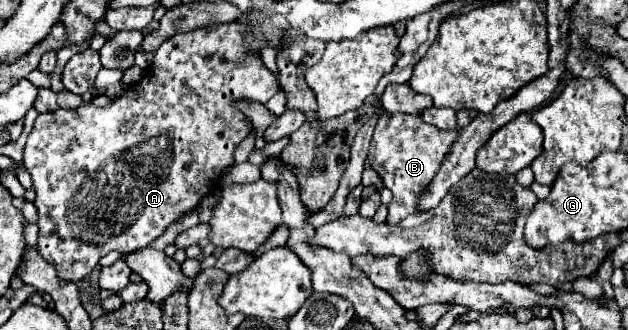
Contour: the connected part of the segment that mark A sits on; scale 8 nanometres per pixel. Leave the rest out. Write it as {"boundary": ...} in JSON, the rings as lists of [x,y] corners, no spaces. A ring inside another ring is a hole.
{"boundary":[[[239,21],[223,23],[223,25],[207,25],[203,29],[193,29],[193,31],[187,31],[187,33],[175,33],[159,45],[159,49],[153,55],[153,63],[145,71],[143,79],[139,83],[127,87],[127,91],[121,97],[113,99],[109,107],[99,109],[93,103],[85,103],[85,105],[81,105],[79,109],[73,109],[73,111],[59,109],[59,113],[43,113],[35,119],[35,127],[33,127],[33,131],[27,139],[27,145],[25,145],[23,165],[29,171],[29,175],[33,177],[33,187],[35,187],[35,193],[37,193],[35,207],[39,209],[39,223],[37,223],[39,225],[39,253],[45,261],[55,265],[55,269],[57,269],[59,277],[63,277],[63,281],[81,281],[85,275],[89,275],[97,267],[99,259],[103,255],[107,255],[109,251],[131,253],[139,247],[149,245],[159,235],[163,235],[165,229],[173,221],[177,221],[185,213],[197,209],[201,199],[219,191],[219,181],[221,181],[223,171],[235,163],[233,161],[235,147],[253,129],[249,117],[239,107],[235,107],[233,103],[239,103],[239,101],[267,103],[279,91],[277,75],[271,69],[267,69],[267,65],[263,63],[259,53],[249,49],[249,45],[251,45],[249,37],[251,37],[251,33],[249,33],[247,25],[245,23],[241,25]]]}

